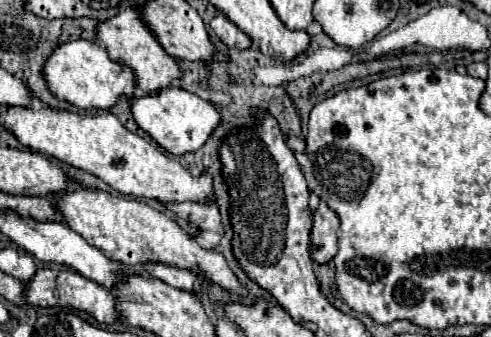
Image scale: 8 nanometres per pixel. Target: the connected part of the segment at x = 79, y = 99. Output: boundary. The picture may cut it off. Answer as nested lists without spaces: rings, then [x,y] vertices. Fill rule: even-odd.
[[[84,39],[60,45],[60,49],[56,49],[56,53],[52,53],[46,61],[44,79],[58,99],[64,99],[80,109],[110,109],[122,95],[132,97],[136,89],[136,77],[128,65],[112,61],[104,45]]]

